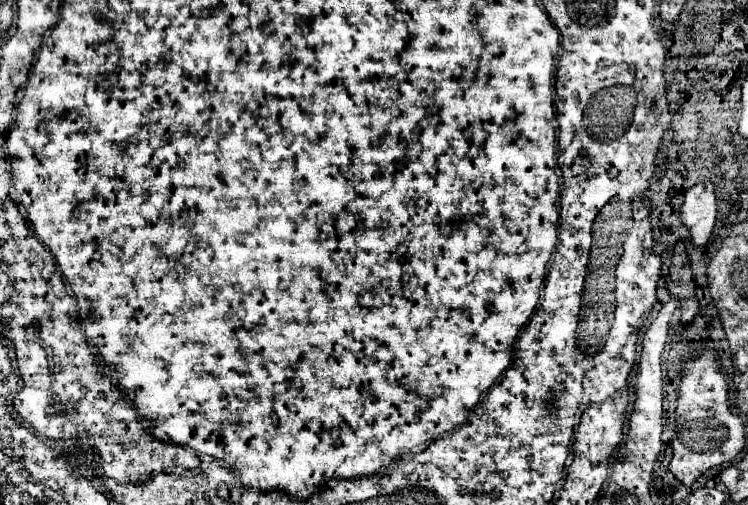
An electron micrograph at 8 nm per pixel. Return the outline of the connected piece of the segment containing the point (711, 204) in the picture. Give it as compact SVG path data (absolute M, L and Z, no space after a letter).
M700 182L684 194L684 204L680 206L682 224L690 230L690 242L694 246L704 246L710 240L716 222L716 196L712 182Z

